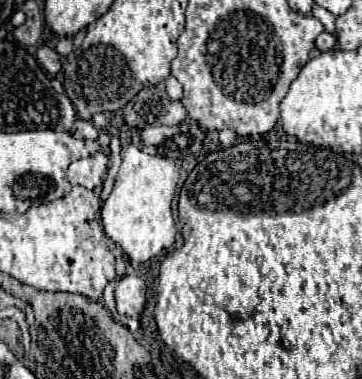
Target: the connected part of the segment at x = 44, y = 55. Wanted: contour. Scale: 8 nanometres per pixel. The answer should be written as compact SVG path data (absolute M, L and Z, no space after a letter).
M39 47L37 49L37 61L43 69L47 69L51 75L55 75L61 69L61 61L59 61L59 53L51 47Z

